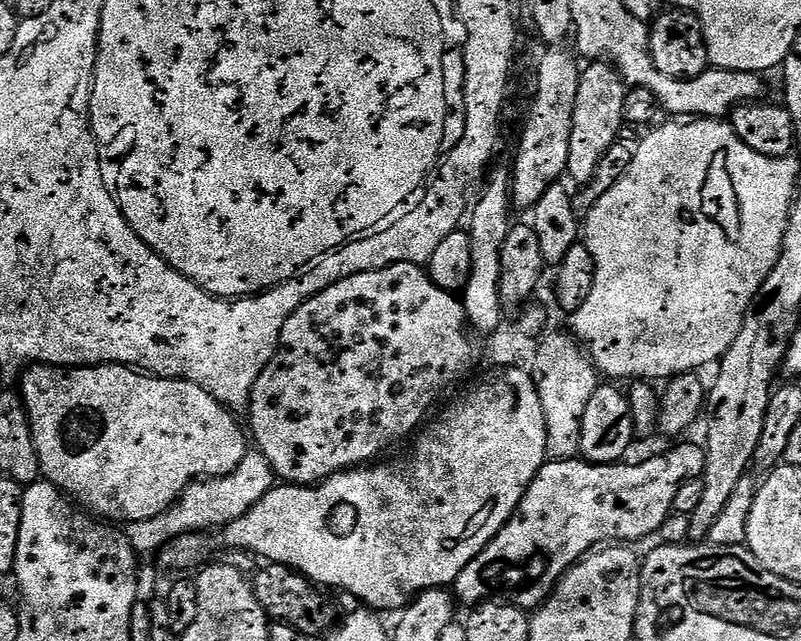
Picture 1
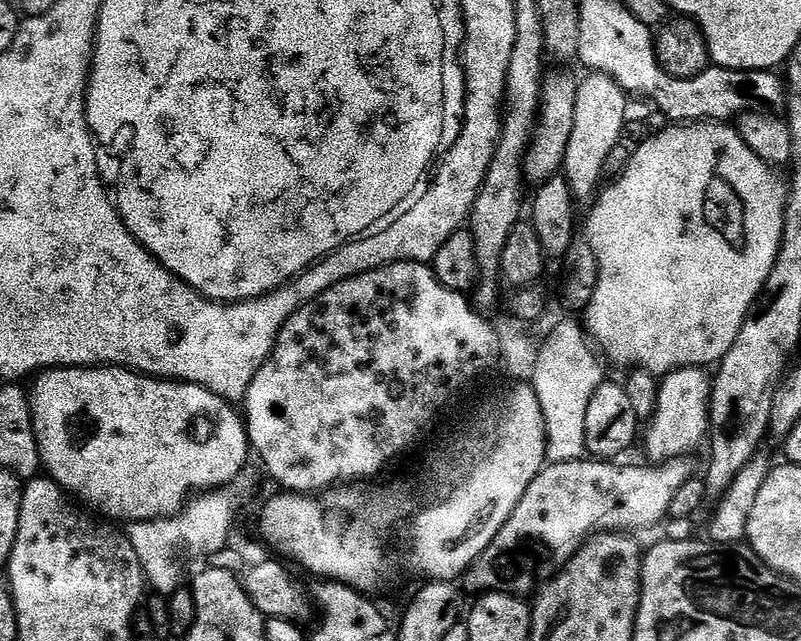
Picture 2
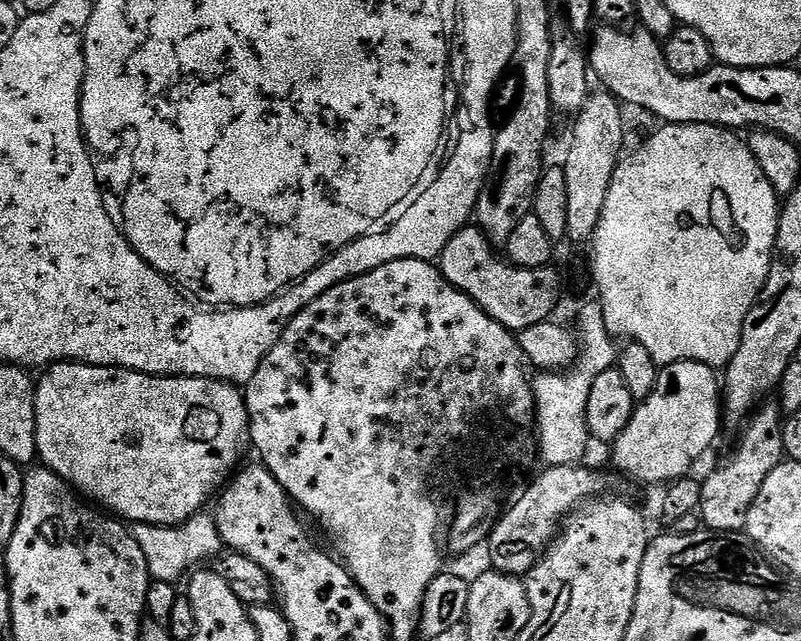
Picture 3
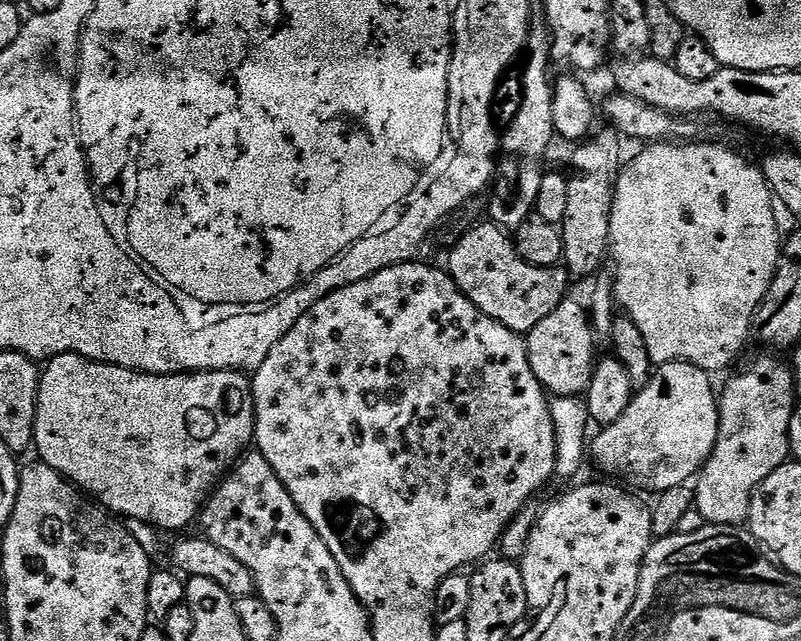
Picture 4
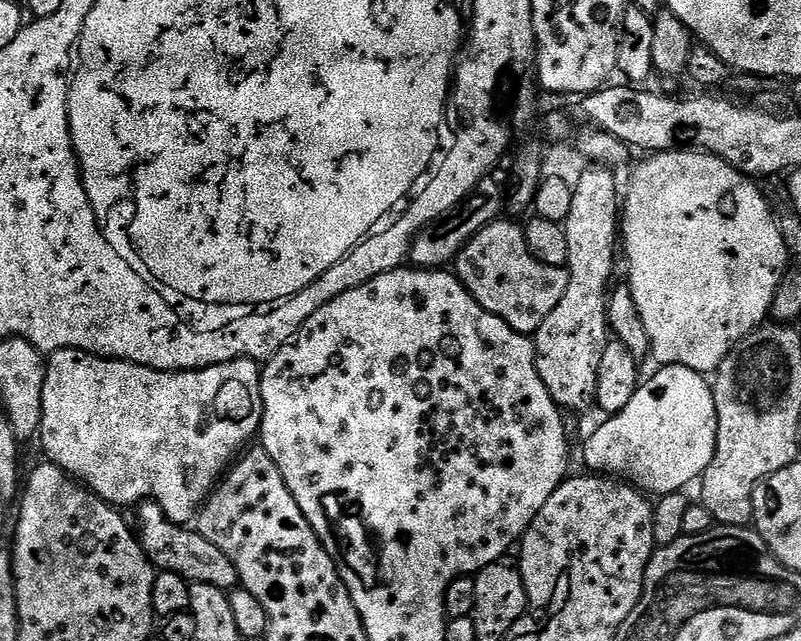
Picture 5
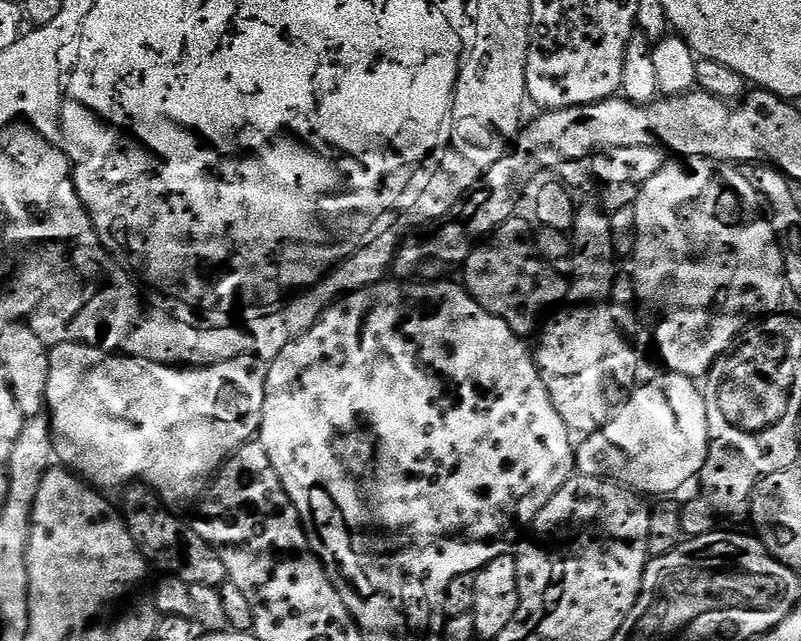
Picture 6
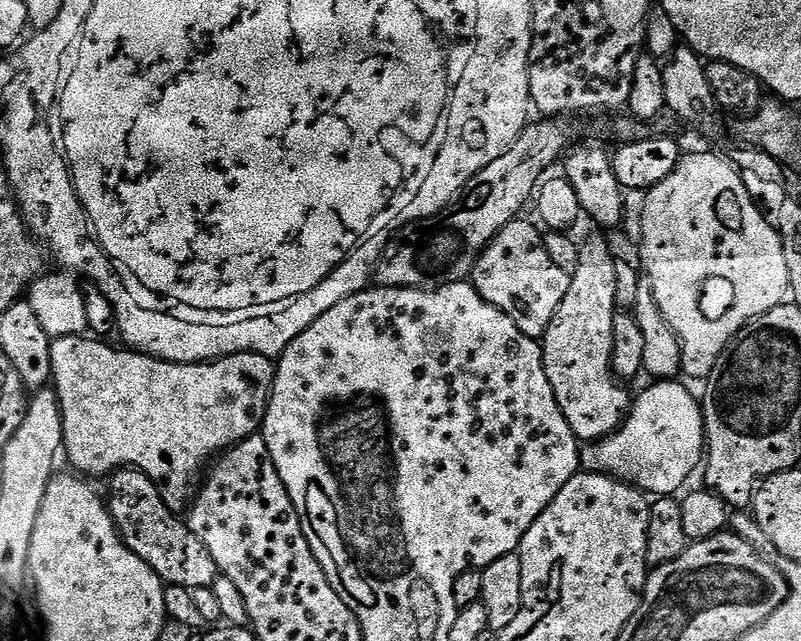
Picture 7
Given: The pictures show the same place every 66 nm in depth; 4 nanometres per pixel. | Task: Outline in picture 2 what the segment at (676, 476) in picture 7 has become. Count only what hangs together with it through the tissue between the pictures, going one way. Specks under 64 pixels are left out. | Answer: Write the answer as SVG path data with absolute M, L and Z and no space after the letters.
M677 368L661 379L659 383L659 396L656 399L656 406L653 415L647 421L646 434L642 438L646 452L651 463L664 463L667 460L675 460L691 455L692 450L696 449L709 433L709 402L712 399L711 377L707 376L707 371L701 368Z

